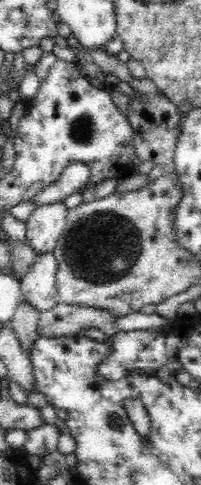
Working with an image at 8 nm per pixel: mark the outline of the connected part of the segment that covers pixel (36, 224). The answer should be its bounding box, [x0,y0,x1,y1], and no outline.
[26,202,68,256]

